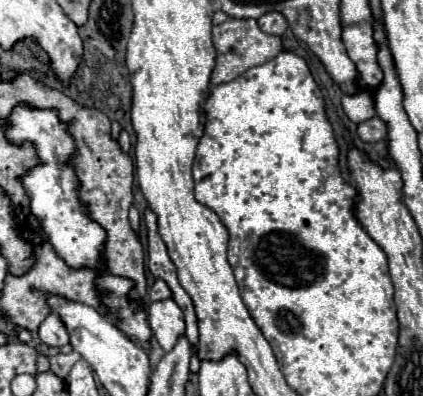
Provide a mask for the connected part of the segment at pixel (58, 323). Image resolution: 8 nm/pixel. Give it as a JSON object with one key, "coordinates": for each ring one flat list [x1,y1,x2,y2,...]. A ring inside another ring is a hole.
{"coordinates":[[51,313,41,323,39,337,41,337,41,341,45,341,47,345,53,345,53,347,63,347,65,343,69,343,69,333,65,329,65,323,61,321,61,317,57,313]]}

